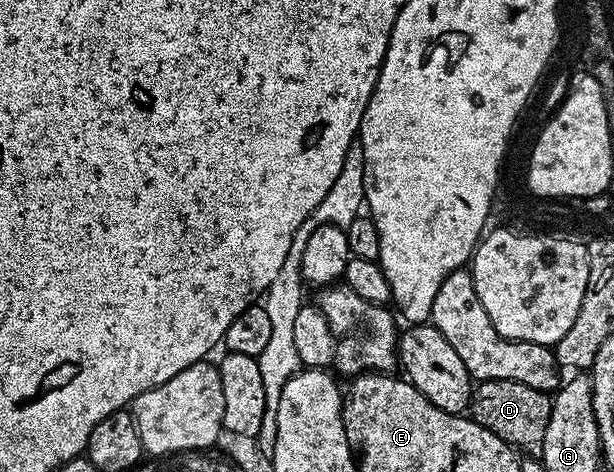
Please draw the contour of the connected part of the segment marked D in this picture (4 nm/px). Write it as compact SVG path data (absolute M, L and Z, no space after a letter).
M508 379L480 381L473 386L468 416L515 450L538 455L544 447L544 431L548 431L551 400L551 394L536 391L536 387L524 387L524 383Z

